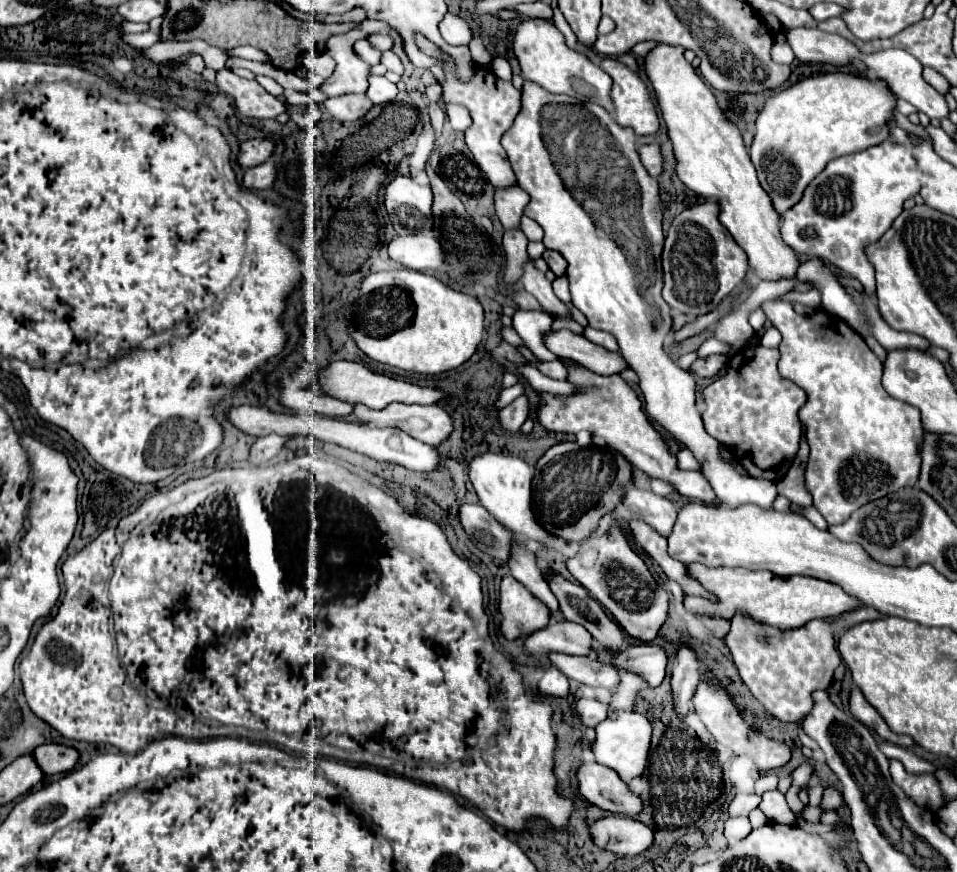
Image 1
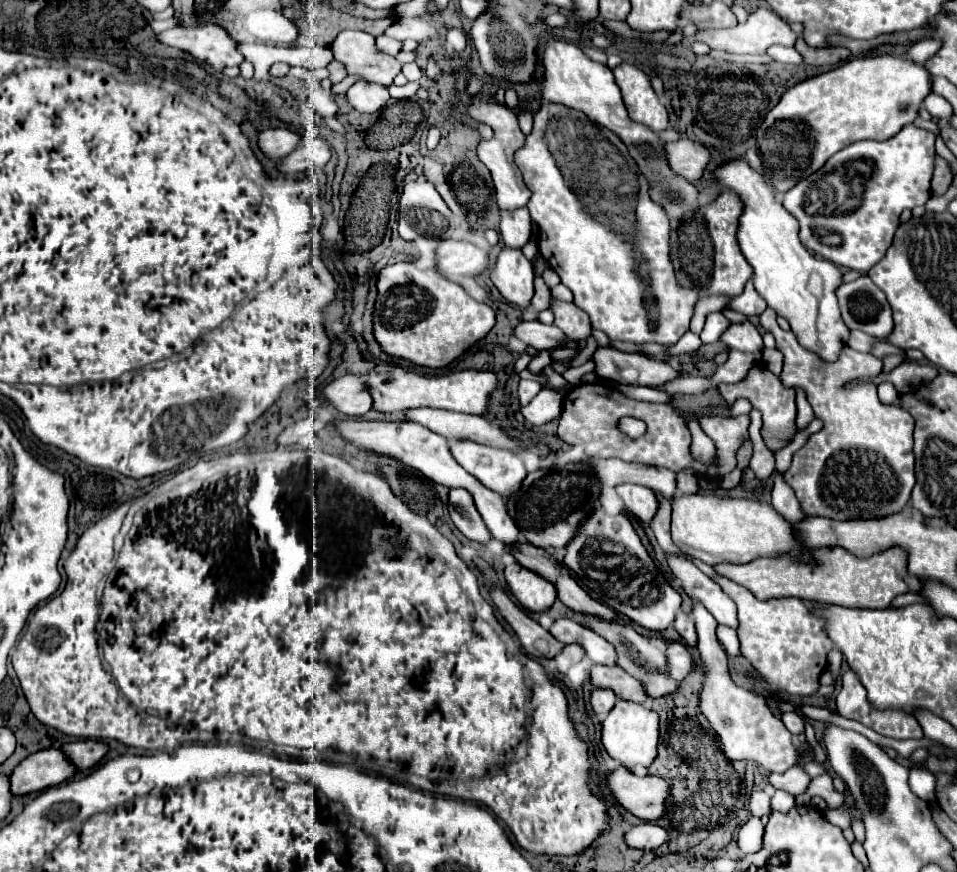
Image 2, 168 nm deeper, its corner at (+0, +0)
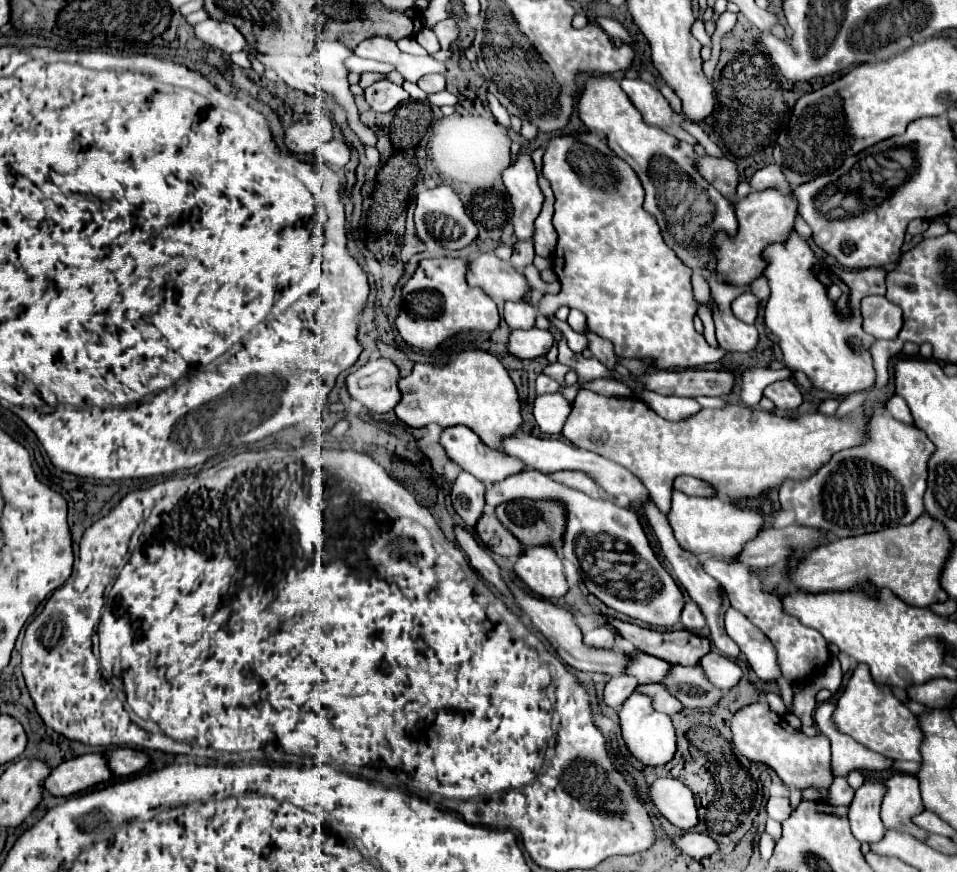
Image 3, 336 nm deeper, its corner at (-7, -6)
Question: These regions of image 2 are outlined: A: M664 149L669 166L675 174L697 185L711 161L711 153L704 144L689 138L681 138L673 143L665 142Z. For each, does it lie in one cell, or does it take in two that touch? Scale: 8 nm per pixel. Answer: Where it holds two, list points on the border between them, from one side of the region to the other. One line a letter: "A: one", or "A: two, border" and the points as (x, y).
A: one

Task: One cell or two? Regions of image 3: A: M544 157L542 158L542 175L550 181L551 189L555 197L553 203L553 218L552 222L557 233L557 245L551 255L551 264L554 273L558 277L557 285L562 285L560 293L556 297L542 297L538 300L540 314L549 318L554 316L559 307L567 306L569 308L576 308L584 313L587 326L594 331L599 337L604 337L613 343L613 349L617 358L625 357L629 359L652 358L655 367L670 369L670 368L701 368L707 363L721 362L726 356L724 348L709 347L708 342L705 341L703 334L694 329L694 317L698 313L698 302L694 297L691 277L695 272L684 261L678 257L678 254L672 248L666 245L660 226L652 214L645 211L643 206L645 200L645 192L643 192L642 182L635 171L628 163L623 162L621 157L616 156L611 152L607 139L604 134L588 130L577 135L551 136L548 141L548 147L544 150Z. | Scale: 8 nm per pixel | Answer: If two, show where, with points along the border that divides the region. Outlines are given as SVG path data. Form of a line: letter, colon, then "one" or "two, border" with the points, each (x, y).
A: one

